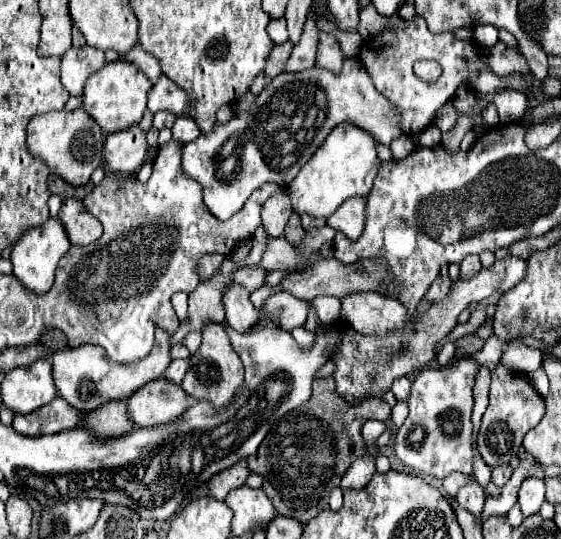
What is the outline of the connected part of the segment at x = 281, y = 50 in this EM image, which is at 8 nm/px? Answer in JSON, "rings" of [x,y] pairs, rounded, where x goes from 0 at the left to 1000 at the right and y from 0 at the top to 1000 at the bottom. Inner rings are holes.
{"rings":[[[510,76],[510,80],[503,80],[503,83],[492,83],[492,87],[488,87],[488,95],[485,95],[485,102],[481,102],[478,117],[474,117],[471,139],[463,143],[467,161],[456,161],[456,158],[453,158],[453,161],[446,165],[453,176],[460,176],[474,158],[481,158],[481,150],[485,150],[496,135],[503,135],[503,132],[506,132],[506,121],[510,121],[510,113],[513,113],[517,98],[520,98],[520,80],[517,80],[517,76]]]}

